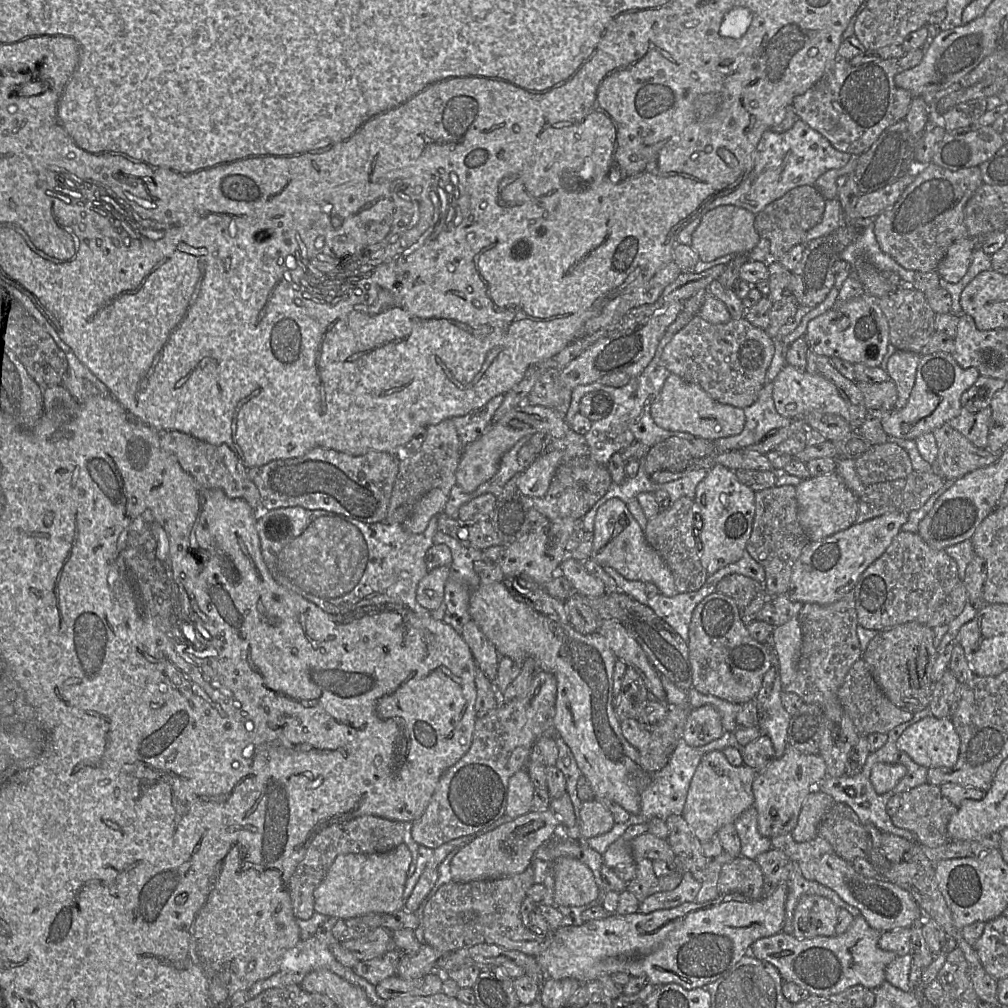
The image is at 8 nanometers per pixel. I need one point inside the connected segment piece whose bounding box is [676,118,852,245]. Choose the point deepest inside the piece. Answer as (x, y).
(783, 161)

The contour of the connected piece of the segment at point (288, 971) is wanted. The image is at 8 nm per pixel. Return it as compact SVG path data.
M329 917L317 929L317 931L312 937L307 940L300 940L296 946L289 949L284 954L281 961L280 970L276 974L270 976L269 978L257 981L247 990L249 992L249 999L253 999L261 992L271 988L280 988L293 984L300 986L301 981L308 973L319 969L326 969L348 981L349 983L362 988L372 1004L379 1007L383 1007L385 1005L386 1000L382 999L377 995L376 986L372 985L364 978L355 974L352 968L345 967L340 964L330 951L330 945L335 942L338 942L332 934L332 929L337 923L337 921L337 918Z

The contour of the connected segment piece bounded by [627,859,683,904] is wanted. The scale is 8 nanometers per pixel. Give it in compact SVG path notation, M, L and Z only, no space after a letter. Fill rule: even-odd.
M642 859L634 863L636 874L627 883L627 890L634 894L640 904L654 893L675 889L682 881L683 873L677 871L661 877L656 876L650 859Z

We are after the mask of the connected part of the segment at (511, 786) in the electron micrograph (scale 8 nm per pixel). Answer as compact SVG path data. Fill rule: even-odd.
M517 771L508 781L507 802L504 815L515 819L533 809L533 786L527 771Z

